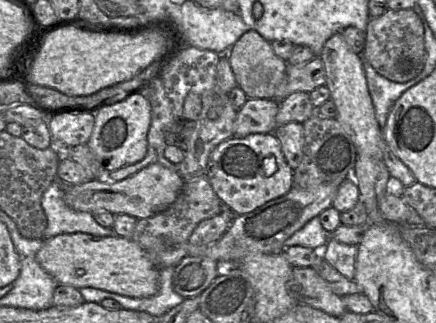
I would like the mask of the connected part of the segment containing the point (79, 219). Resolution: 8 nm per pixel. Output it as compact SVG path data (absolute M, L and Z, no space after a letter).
M56 179L43 193L41 206L47 217L47 227L42 239L70 233L86 233L100 237L118 236L113 228L99 225L92 213L71 209L64 202L64 189Z

